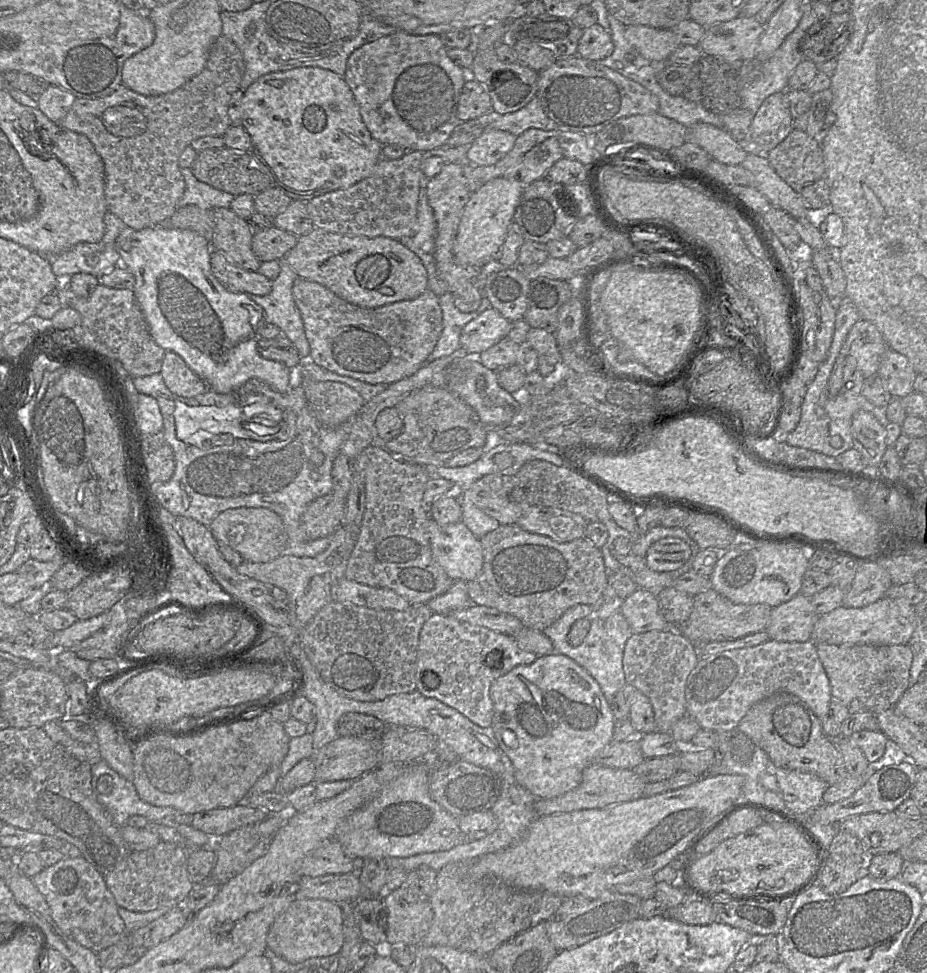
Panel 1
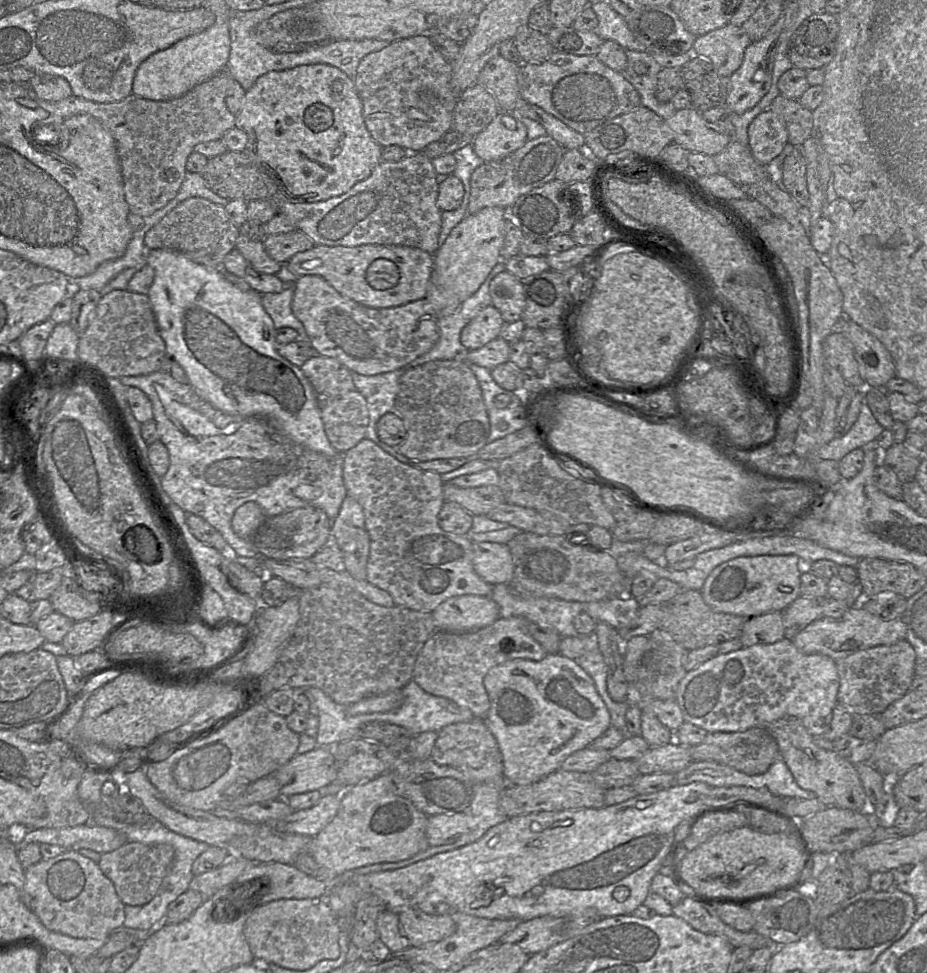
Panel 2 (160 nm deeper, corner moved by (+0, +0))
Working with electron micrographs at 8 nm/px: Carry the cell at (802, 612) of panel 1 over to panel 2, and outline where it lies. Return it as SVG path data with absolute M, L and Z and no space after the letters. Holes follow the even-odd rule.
M769 612L746 619L740 640L743 647L772 644L785 638L782 612Z

